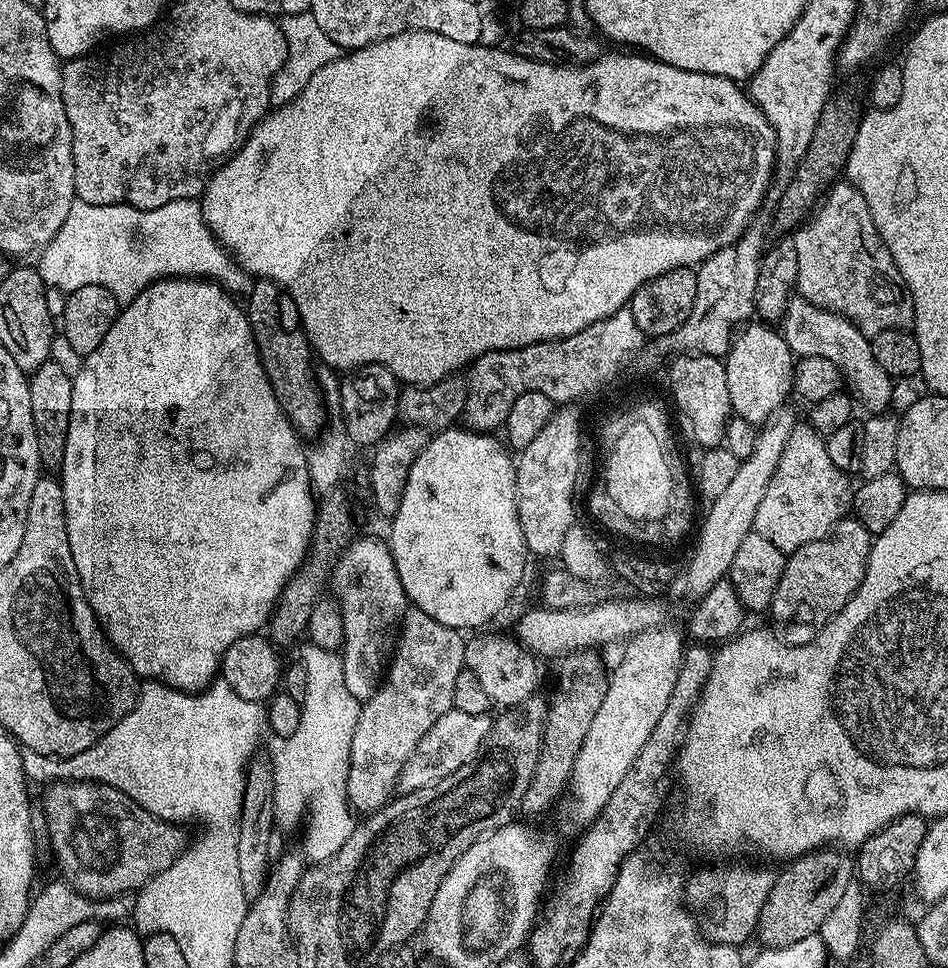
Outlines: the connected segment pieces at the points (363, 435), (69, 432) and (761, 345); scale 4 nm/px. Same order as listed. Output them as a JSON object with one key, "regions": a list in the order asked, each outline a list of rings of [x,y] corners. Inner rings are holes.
{"regions":[[[[362,364],[359,368],[345,371],[339,377],[340,406],[339,415],[344,415],[342,427],[347,439],[356,444],[375,446],[392,431],[398,418],[398,407],[402,391],[401,381],[386,366],[381,364]]],[[[161,278],[149,284],[147,288],[143,288],[134,299],[127,301],[117,311],[116,320],[106,330],[106,334],[98,342],[98,346],[83,357],[80,368],[72,376],[73,398],[70,400],[69,424],[65,432],[64,457],[61,458],[58,467],[58,479],[64,495],[64,517],[66,518],[66,534],[70,542],[70,554],[74,558],[74,566],[78,570],[78,578],[84,588],[84,597],[88,599],[89,606],[92,607],[97,620],[100,621],[100,627],[103,628],[104,634],[107,636],[108,641],[111,642],[112,647],[127,660],[128,665],[132,667],[137,677],[151,678],[153,681],[168,684],[171,688],[179,688],[181,690],[198,690],[207,685],[217,675],[220,667],[220,658],[224,655],[225,650],[238,637],[255,633],[269,623],[269,617],[280,595],[280,591],[285,581],[291,577],[293,570],[302,563],[312,536],[314,512],[310,510],[310,500],[312,496],[314,497],[314,489],[312,481],[308,478],[306,448],[303,443],[300,445],[299,438],[301,439],[301,437],[291,421],[288,420],[286,413],[283,412],[282,406],[278,404],[274,390],[266,378],[260,355],[256,352],[256,343],[248,325],[245,309],[241,305],[239,308],[235,303],[239,304],[232,293],[220,287],[216,281],[203,278]]],[[[764,322],[755,323],[749,323],[744,326],[749,328],[741,327],[735,333],[726,353],[724,370],[733,413],[746,418],[746,422],[760,426],[785,407],[784,399],[792,392],[794,353],[786,346],[784,337],[775,327]]]]}

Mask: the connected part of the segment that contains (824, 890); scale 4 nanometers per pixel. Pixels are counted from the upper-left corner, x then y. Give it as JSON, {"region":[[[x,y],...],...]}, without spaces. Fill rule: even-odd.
{"region":[[[825,846],[805,856],[797,856],[787,865],[788,868],[776,877],[776,887],[764,899],[764,908],[756,923],[755,939],[770,948],[790,946],[806,936],[815,936],[822,922],[834,909],[839,896],[854,880],[854,860],[850,855],[843,856],[835,847]]]}

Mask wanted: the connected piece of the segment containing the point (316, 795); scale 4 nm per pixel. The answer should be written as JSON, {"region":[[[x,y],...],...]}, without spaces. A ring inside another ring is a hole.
{"region":[[[305,643],[303,647],[298,654],[298,660],[306,668],[306,694],[300,705],[301,720],[298,728],[280,744],[280,753],[274,756],[270,800],[279,823],[280,820],[284,824],[298,823],[300,815],[308,808],[307,851],[320,854],[327,849],[324,848],[327,844],[335,845],[350,828],[350,750],[362,704],[354,698],[354,694],[350,694],[350,690],[346,690],[346,664],[340,652],[331,652],[310,643]]]}

